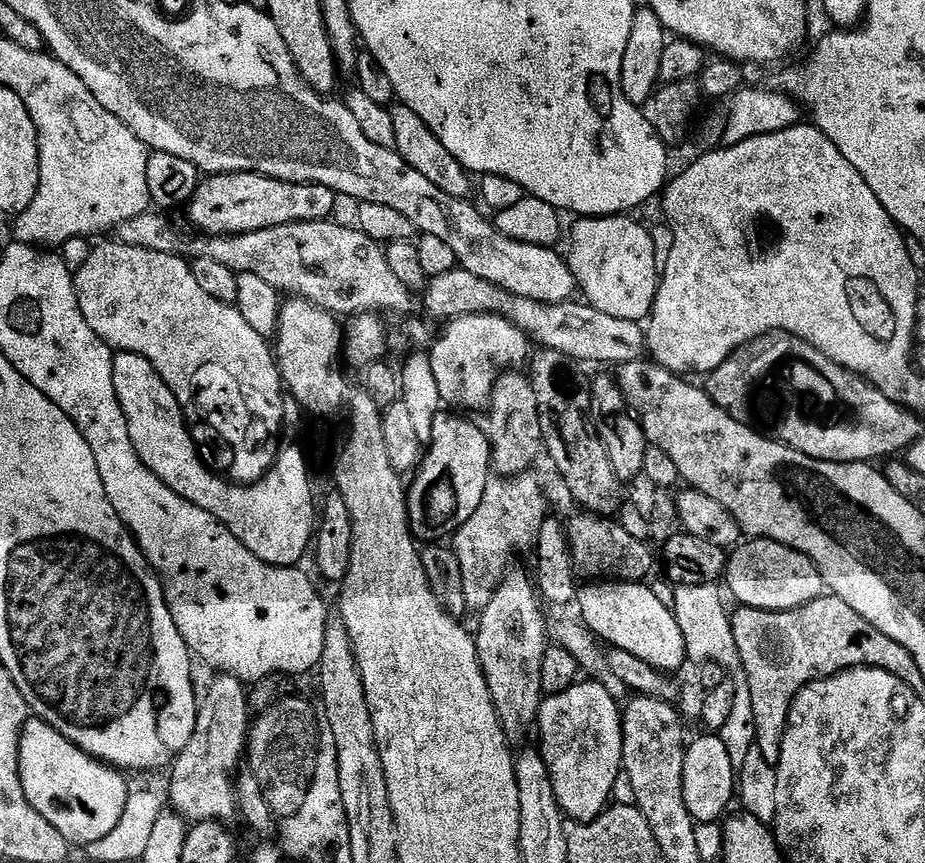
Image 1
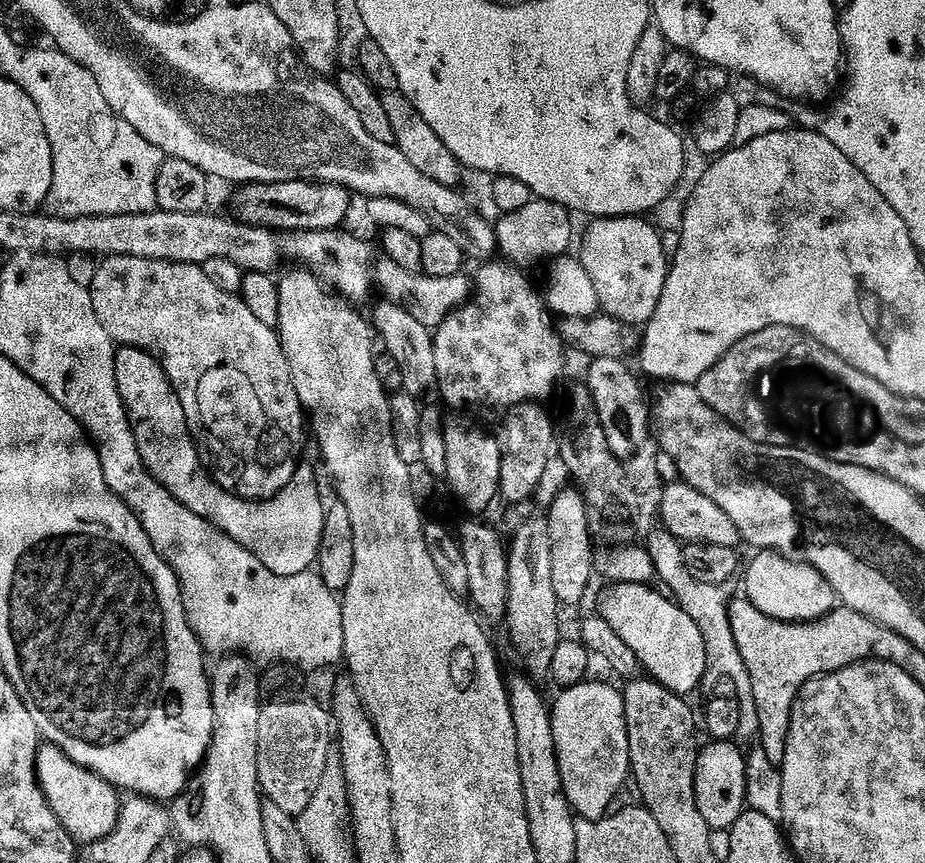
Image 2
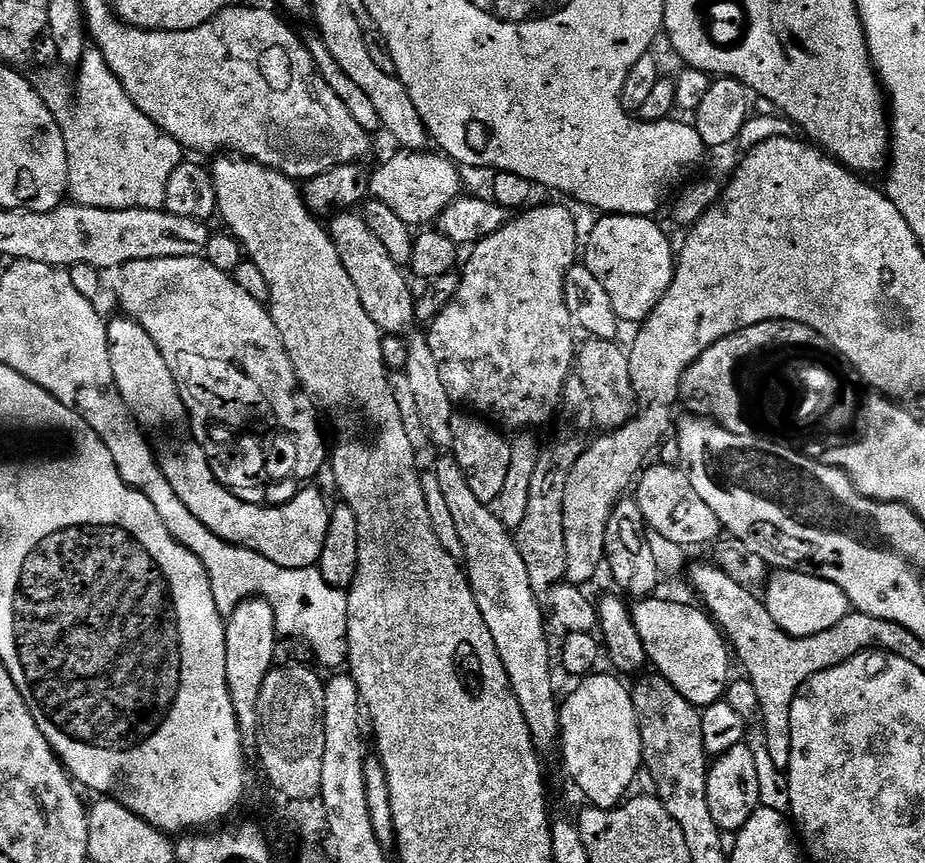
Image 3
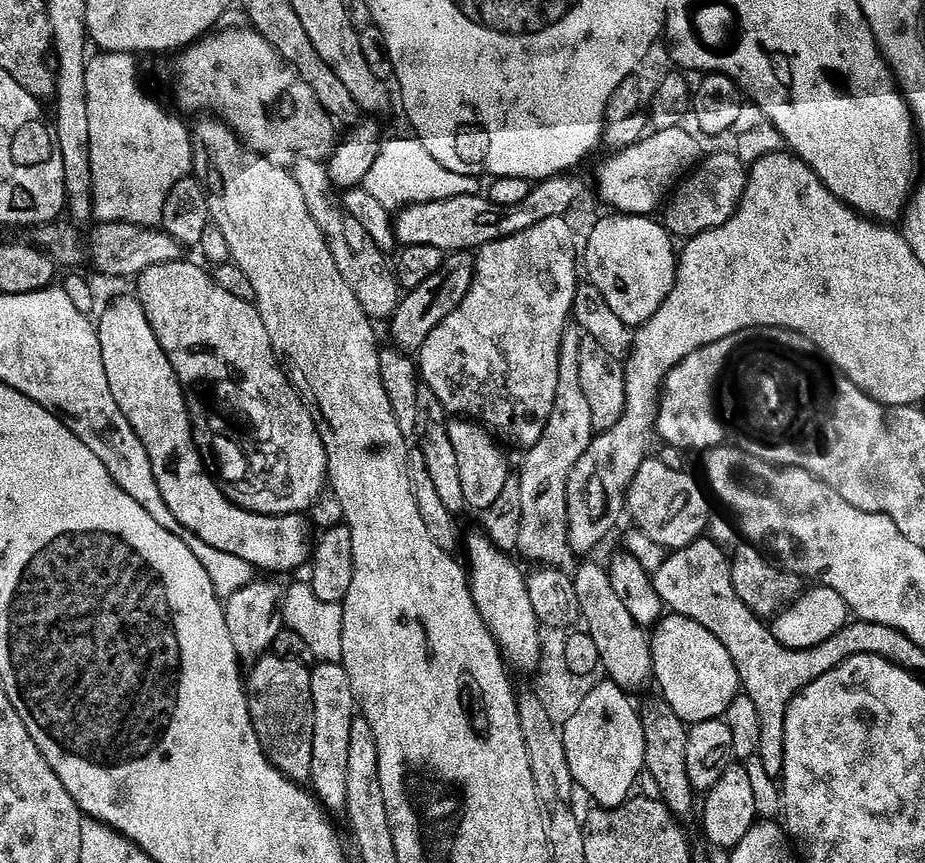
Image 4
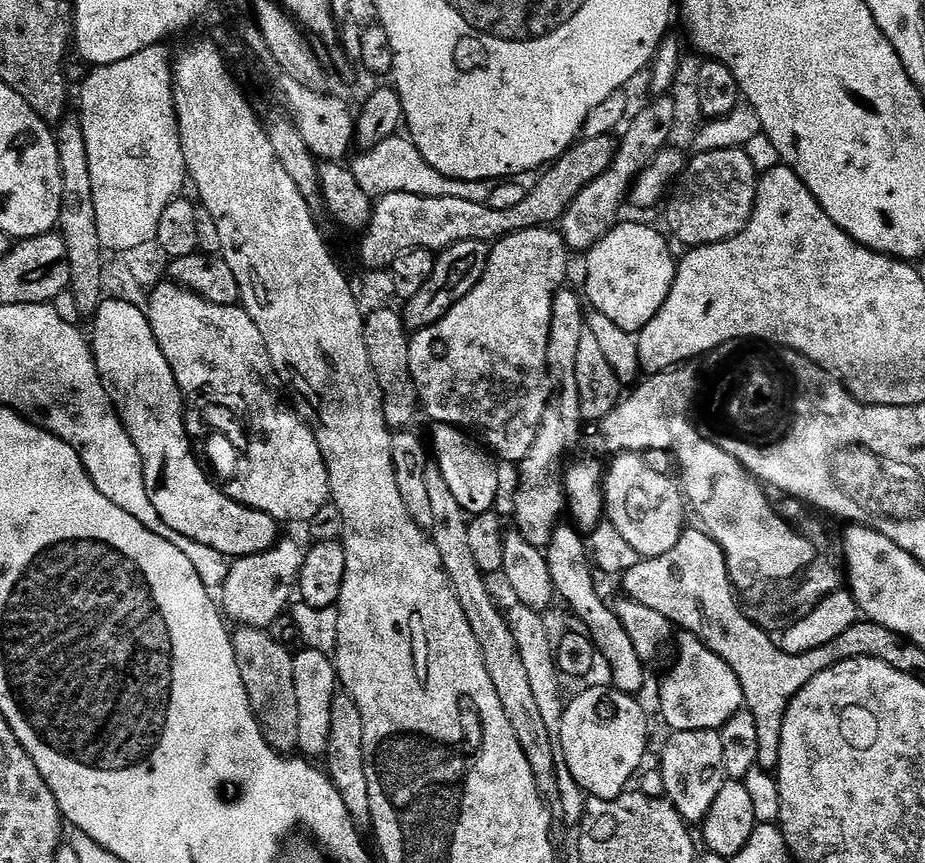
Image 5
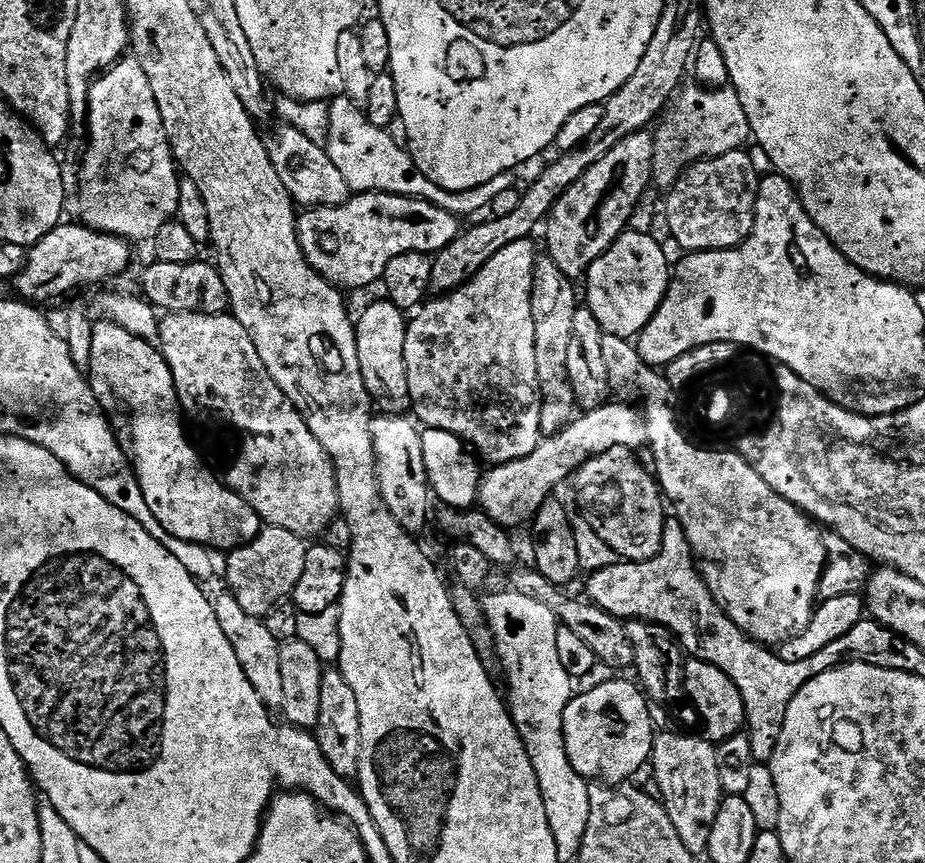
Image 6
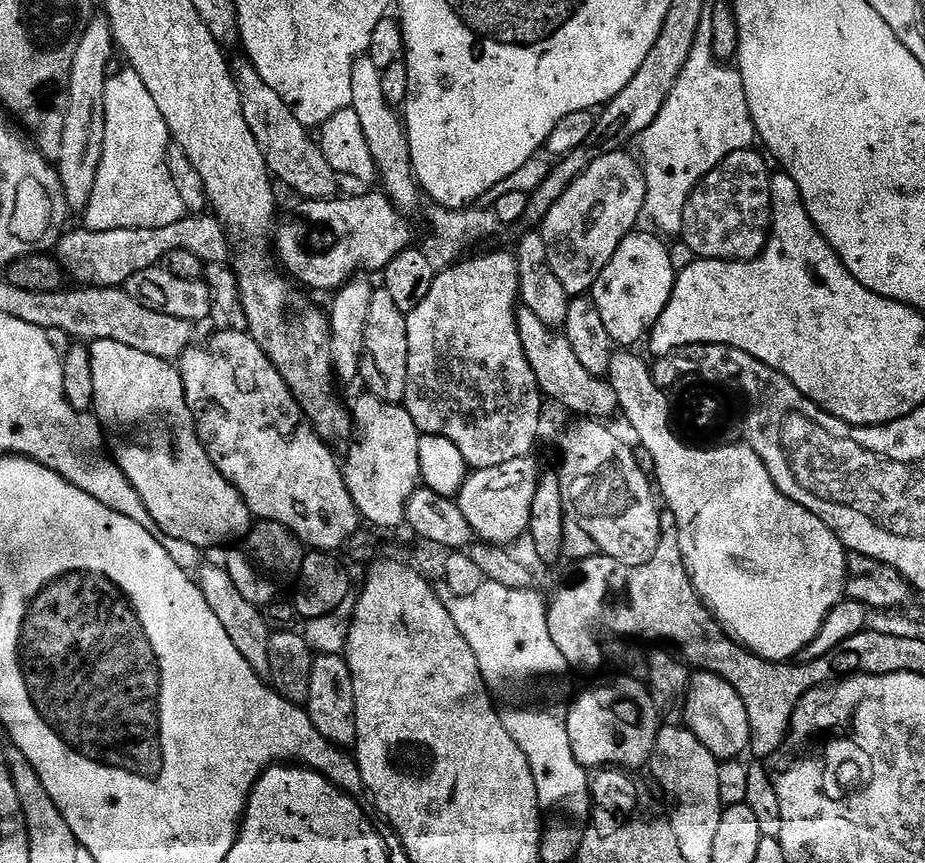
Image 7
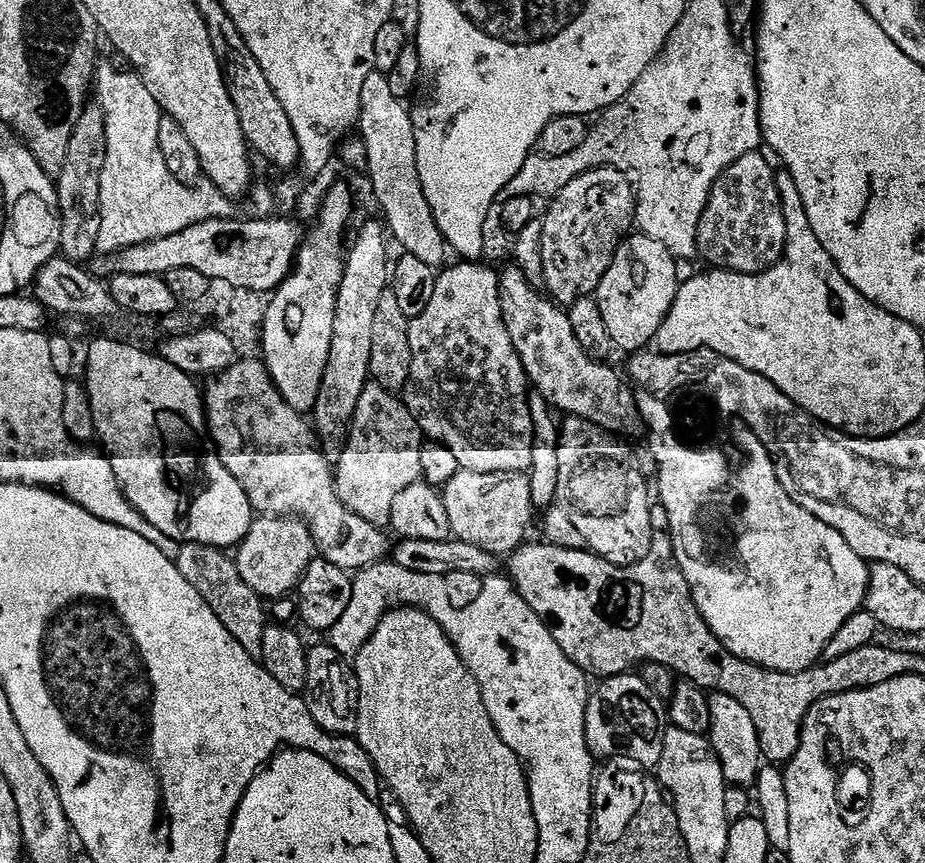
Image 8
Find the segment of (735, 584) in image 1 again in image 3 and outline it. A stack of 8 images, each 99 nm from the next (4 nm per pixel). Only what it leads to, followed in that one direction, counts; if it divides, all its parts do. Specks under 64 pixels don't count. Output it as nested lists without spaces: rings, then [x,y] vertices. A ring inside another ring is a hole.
[[[776,570],[771,575],[772,577],[768,580],[768,600],[766,599],[766,607],[773,623],[787,637],[801,638],[822,634],[822,630],[830,630],[834,626],[838,626],[838,622],[849,619],[850,605],[846,594],[838,585],[832,584],[828,580],[819,580],[816,576],[807,576],[801,572]]]

